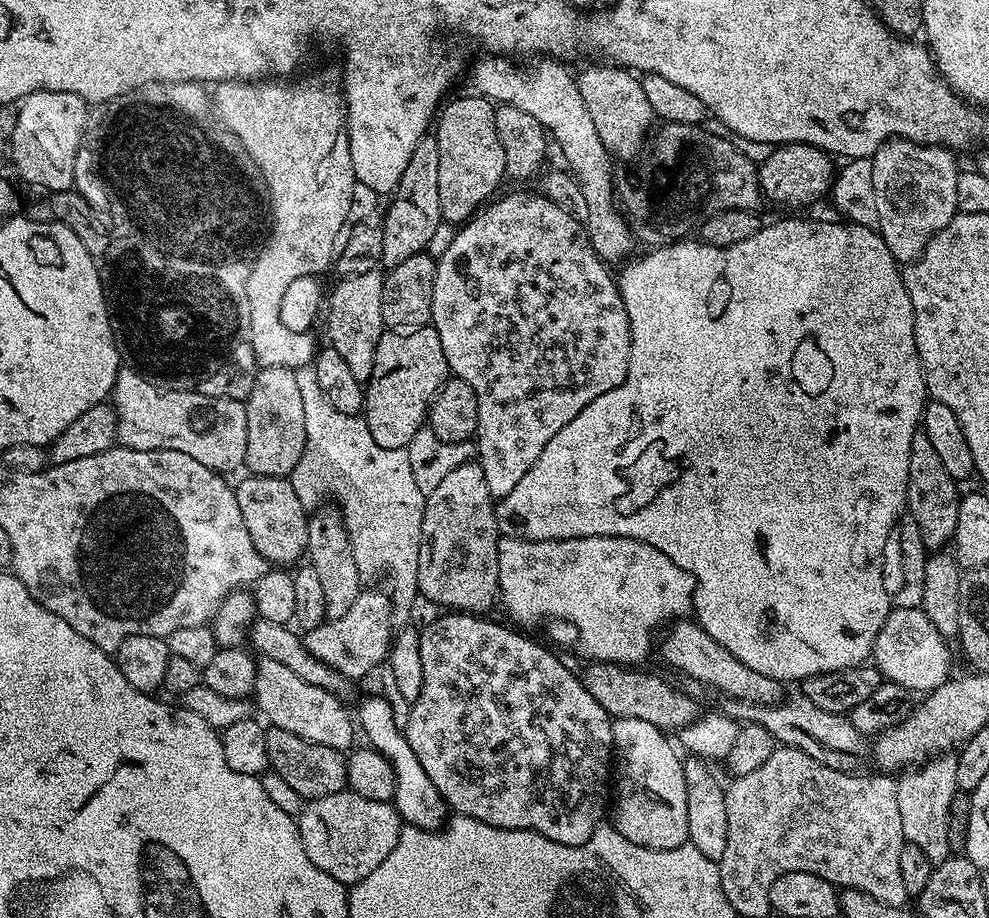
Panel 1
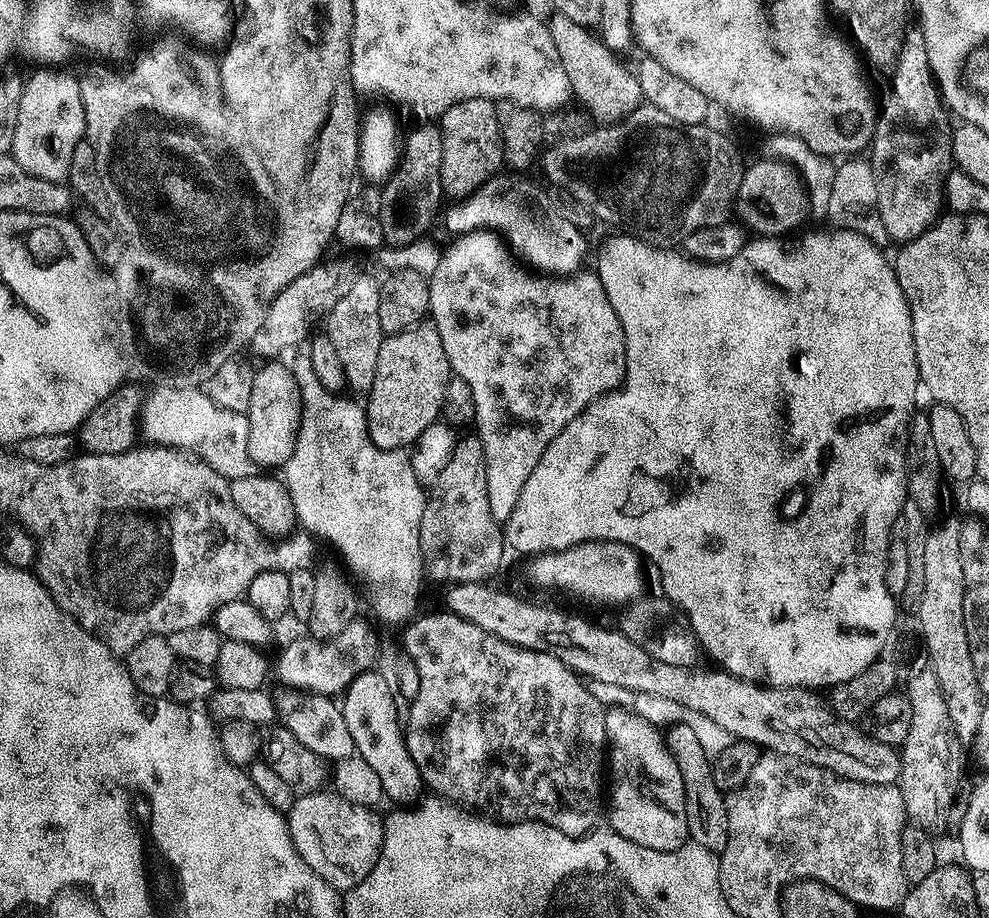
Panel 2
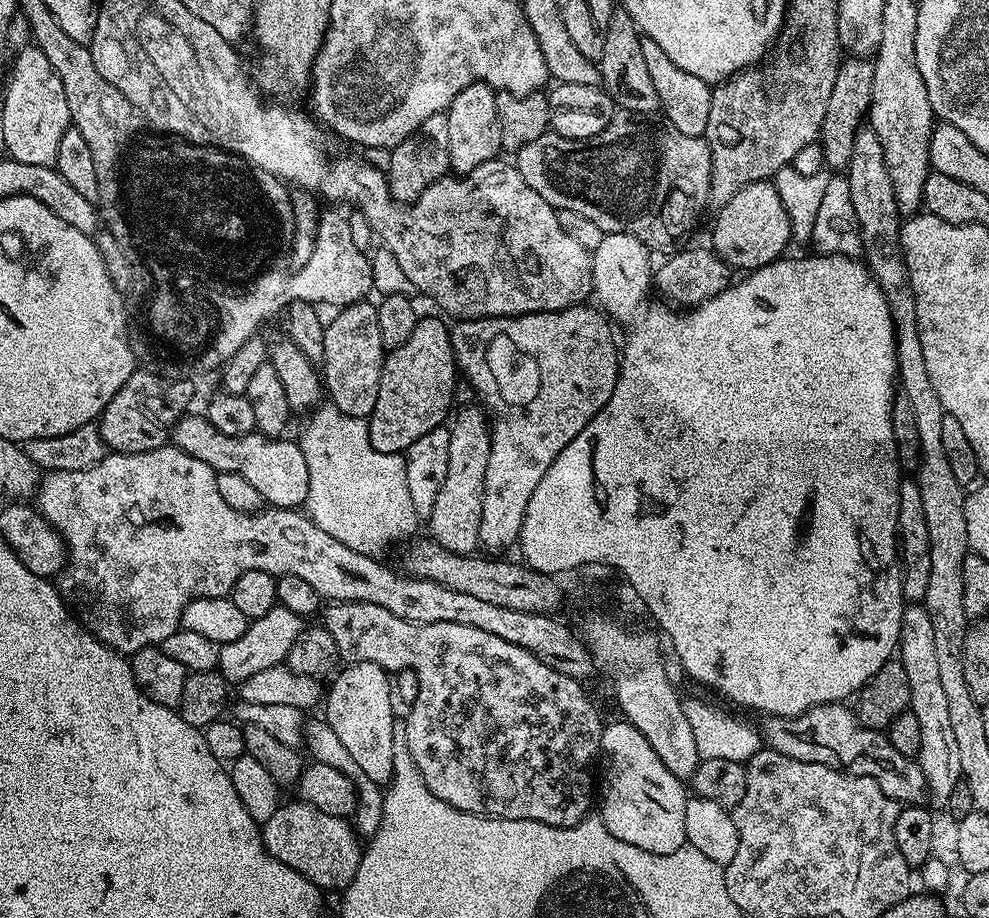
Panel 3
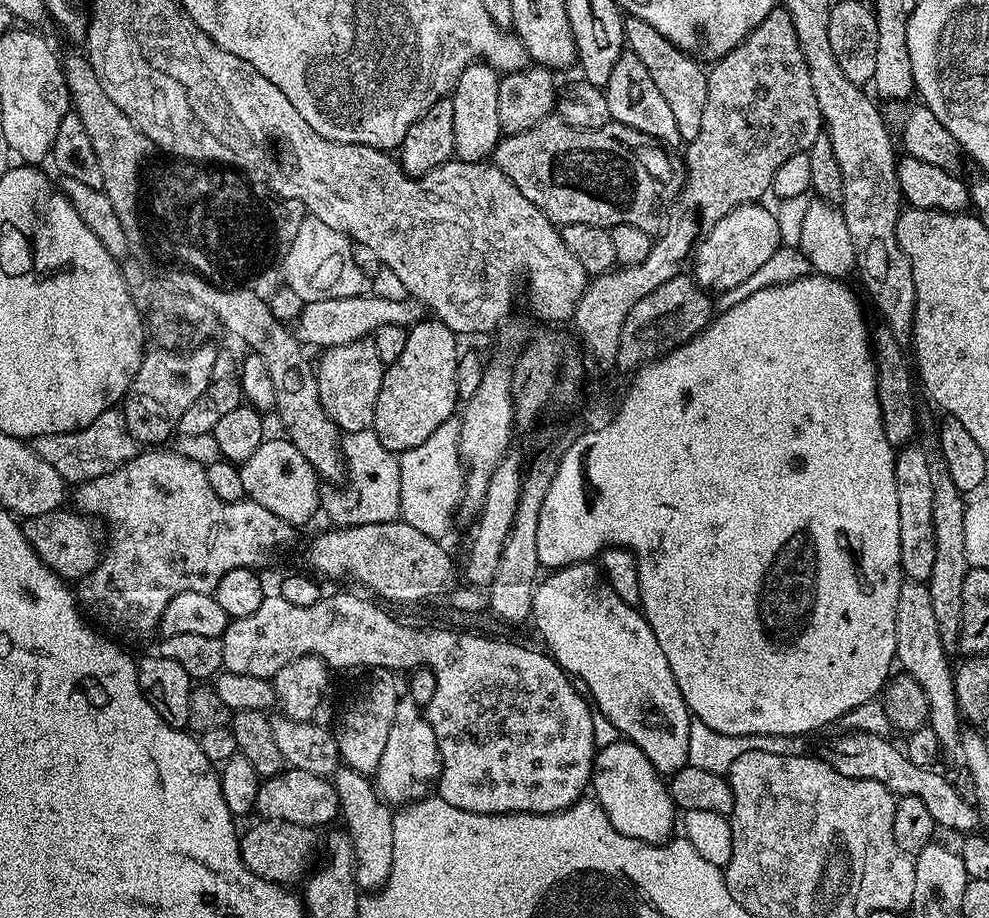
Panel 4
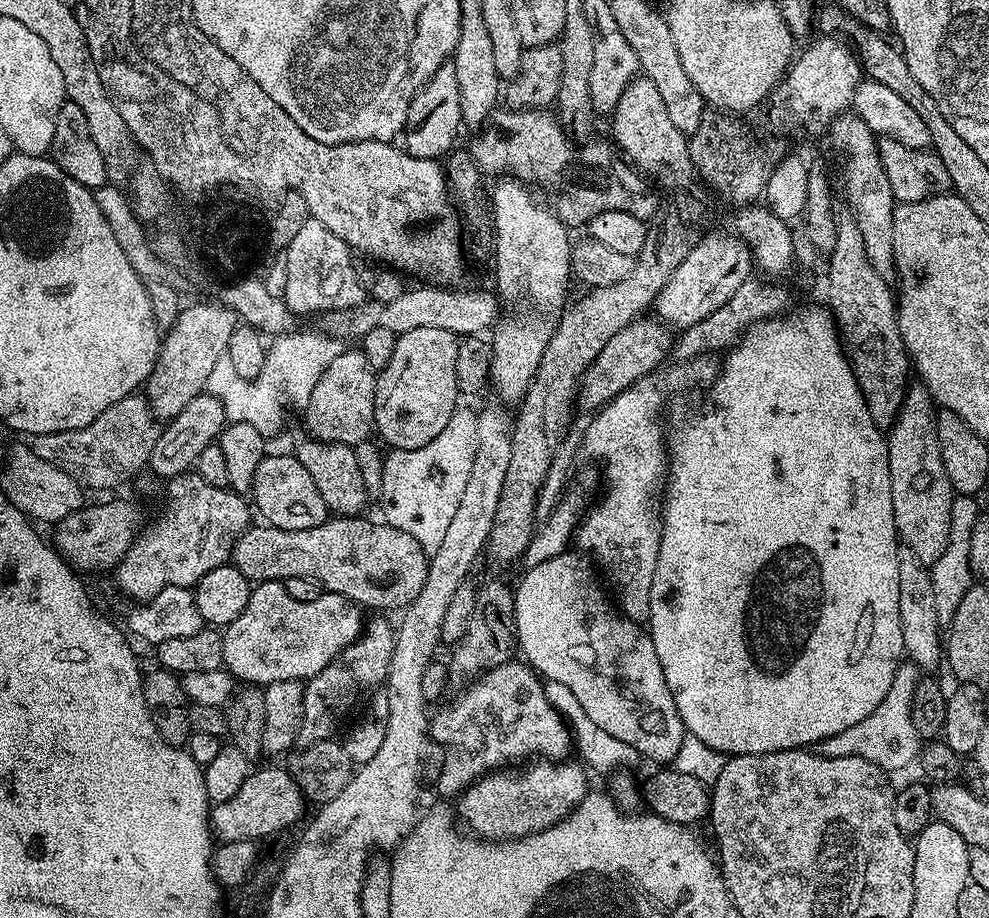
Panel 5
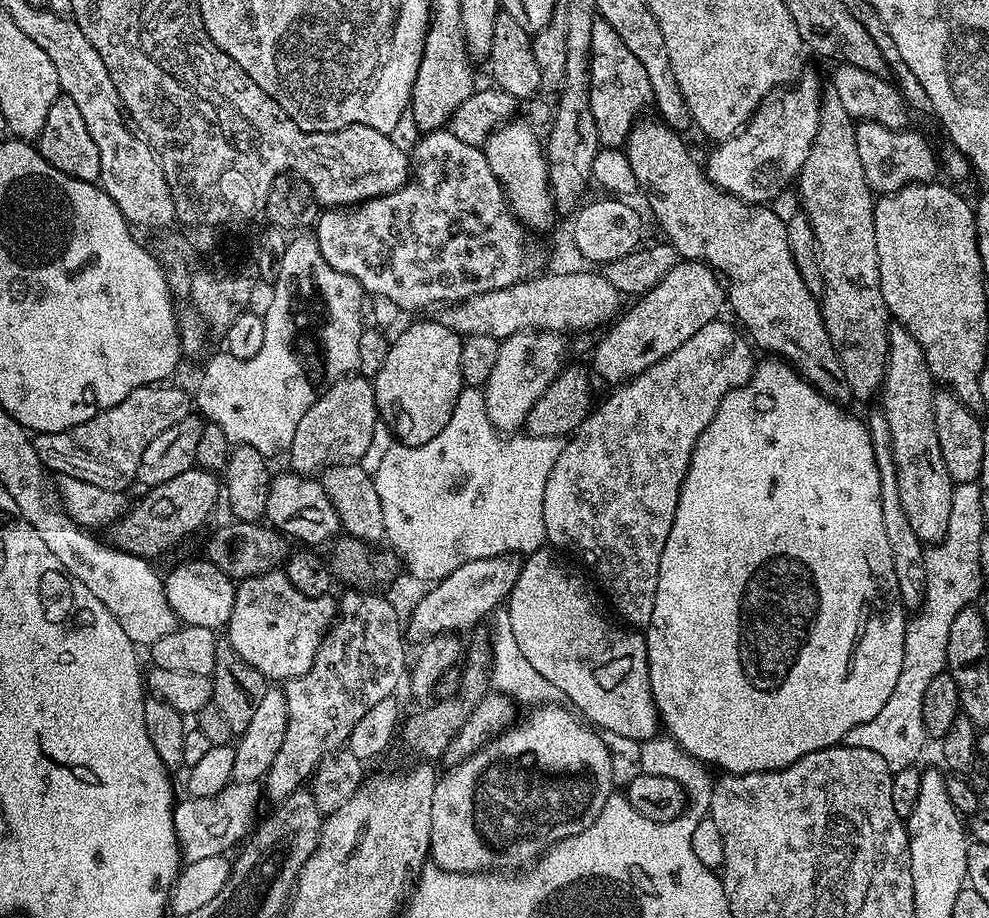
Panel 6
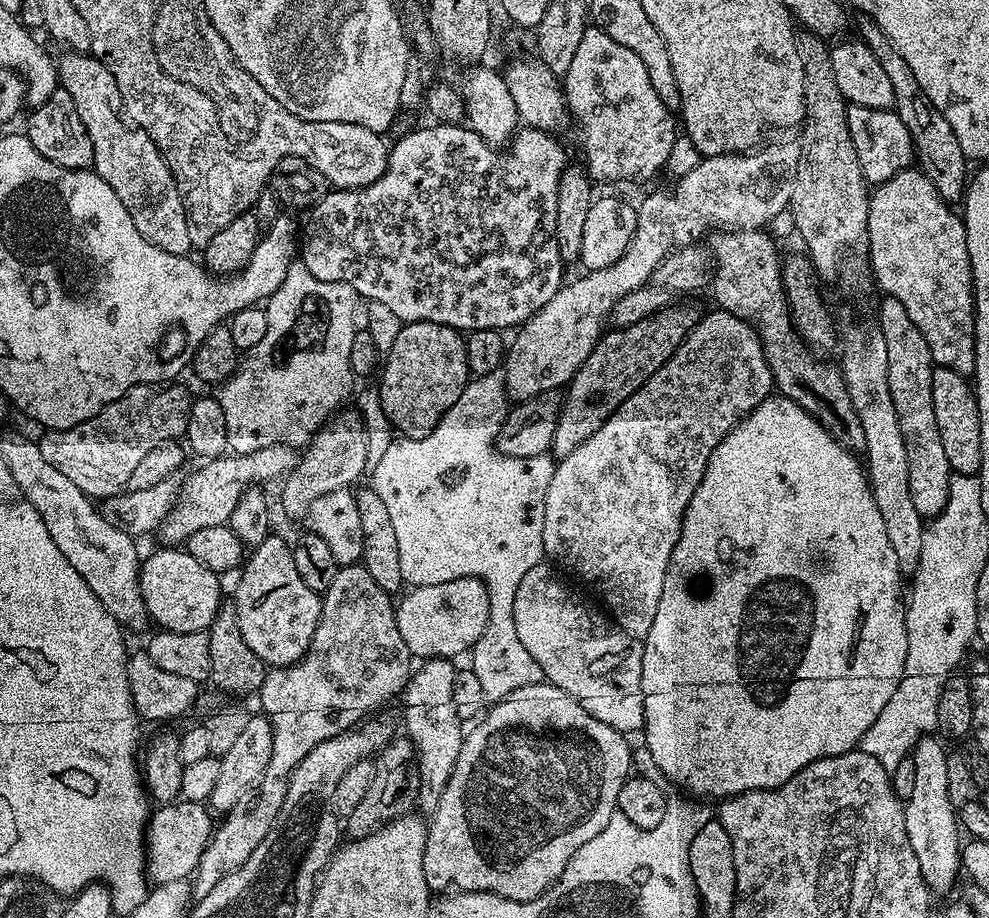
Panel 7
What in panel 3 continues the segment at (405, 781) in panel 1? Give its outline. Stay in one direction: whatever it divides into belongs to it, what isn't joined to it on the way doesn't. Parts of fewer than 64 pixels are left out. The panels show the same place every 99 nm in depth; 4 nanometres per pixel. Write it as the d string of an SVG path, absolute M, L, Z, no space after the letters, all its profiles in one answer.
M374 662L345 663L343 667L335 673L336 681L329 688L327 685L326 699L322 704L323 719L328 721L334 734L338 734L342 746L346 746L346 751L353 756L354 762L358 762L358 770L362 770L362 774L366 774L366 778L374 783L387 785L392 778L395 744L391 740L394 727L393 681L388 669Z

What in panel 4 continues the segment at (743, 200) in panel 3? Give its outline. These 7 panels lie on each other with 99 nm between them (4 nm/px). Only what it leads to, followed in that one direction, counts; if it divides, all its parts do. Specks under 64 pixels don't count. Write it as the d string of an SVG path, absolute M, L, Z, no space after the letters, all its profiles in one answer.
M757 202L743 204L730 210L730 214L726 214L726 218L722 218L722 222L718 222L718 226L714 226L714 230L705 234L704 239L696 245L694 280L701 289L719 294L746 282L756 270L769 261L775 251L780 249L776 213L771 207L763 208L764 206L763 203Z

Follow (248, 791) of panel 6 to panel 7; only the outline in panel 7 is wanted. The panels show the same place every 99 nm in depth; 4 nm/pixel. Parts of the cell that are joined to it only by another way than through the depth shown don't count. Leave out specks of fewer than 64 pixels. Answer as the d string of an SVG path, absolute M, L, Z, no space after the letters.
M183 798L171 804L159 805L151 813L146 825L146 861L153 885L188 880L195 873L200 856L214 833L211 815L213 813L203 803L195 804Z

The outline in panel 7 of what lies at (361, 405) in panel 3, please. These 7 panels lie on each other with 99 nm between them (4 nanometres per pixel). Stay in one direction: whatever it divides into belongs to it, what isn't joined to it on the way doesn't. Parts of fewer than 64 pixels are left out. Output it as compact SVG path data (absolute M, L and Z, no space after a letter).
M340 410L325 423L319 432L313 435L310 443L303 449L302 455L288 475L283 477L280 488L280 504L292 520L303 521L310 506L322 494L334 490L352 488L356 479L366 472L366 430L359 411Z

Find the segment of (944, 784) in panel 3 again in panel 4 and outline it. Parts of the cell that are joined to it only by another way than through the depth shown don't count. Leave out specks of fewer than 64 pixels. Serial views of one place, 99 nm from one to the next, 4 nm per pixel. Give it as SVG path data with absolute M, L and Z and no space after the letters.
M901 579L900 589L898 590L898 606L896 607L896 617L894 618L894 646L896 647L895 663L900 664L905 673L914 678L914 682L918 682L918 686L922 686L922 694L926 694L926 702L928 703L928 723L927 727L934 730L934 734L938 736L938 742L941 749L952 750L960 747L960 734L962 731L962 721L960 713L956 706L956 695L954 694L954 675L953 665L948 665L950 654L945 651L942 646L942 638L938 638L938 621L934 619L934 605L930 602L930 590L927 583L922 580Z

